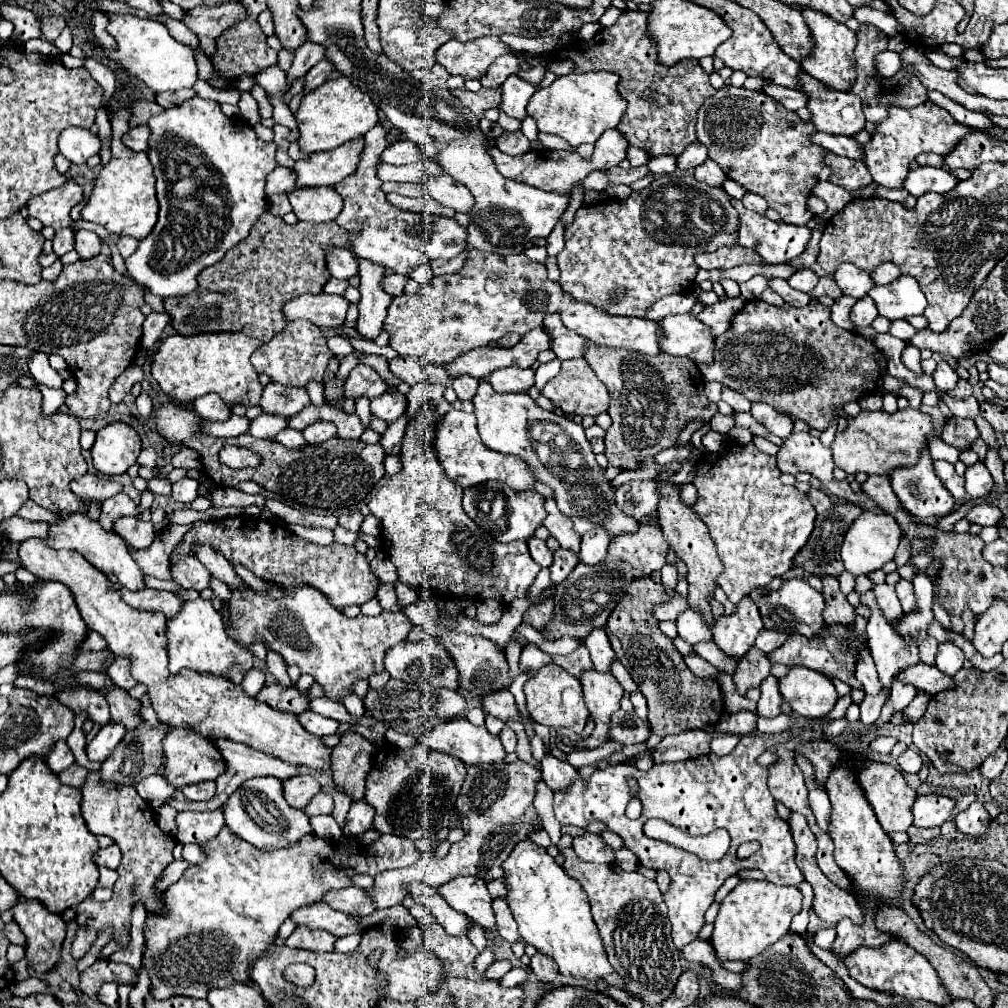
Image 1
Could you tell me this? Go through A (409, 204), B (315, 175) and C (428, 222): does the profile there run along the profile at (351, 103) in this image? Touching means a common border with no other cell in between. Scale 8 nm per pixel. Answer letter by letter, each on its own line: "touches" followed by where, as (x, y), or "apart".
A: apart
B: touches (337, 146)
C: touches (375, 124)

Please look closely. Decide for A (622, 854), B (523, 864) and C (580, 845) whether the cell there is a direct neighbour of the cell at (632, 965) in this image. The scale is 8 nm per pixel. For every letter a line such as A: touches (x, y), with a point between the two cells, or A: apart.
A: touches (623, 869)
B: touches (595, 925)
C: touches (588, 861)

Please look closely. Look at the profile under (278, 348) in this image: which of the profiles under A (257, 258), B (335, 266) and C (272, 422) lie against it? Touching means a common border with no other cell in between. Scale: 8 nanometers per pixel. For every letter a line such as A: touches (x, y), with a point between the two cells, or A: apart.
A: touches (276, 333)
B: apart
C: apart

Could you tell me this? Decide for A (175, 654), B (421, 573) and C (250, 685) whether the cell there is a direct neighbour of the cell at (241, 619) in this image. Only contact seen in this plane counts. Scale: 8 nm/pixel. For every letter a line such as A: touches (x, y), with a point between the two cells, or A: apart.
A: touches (236, 639)
B: apart
C: apart

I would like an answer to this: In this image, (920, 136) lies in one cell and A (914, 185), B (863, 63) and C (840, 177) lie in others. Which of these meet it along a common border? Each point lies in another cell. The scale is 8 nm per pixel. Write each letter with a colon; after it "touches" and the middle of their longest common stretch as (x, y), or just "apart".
A: touches (905, 178)
B: touches (901, 107)
C: touches (868, 170)

